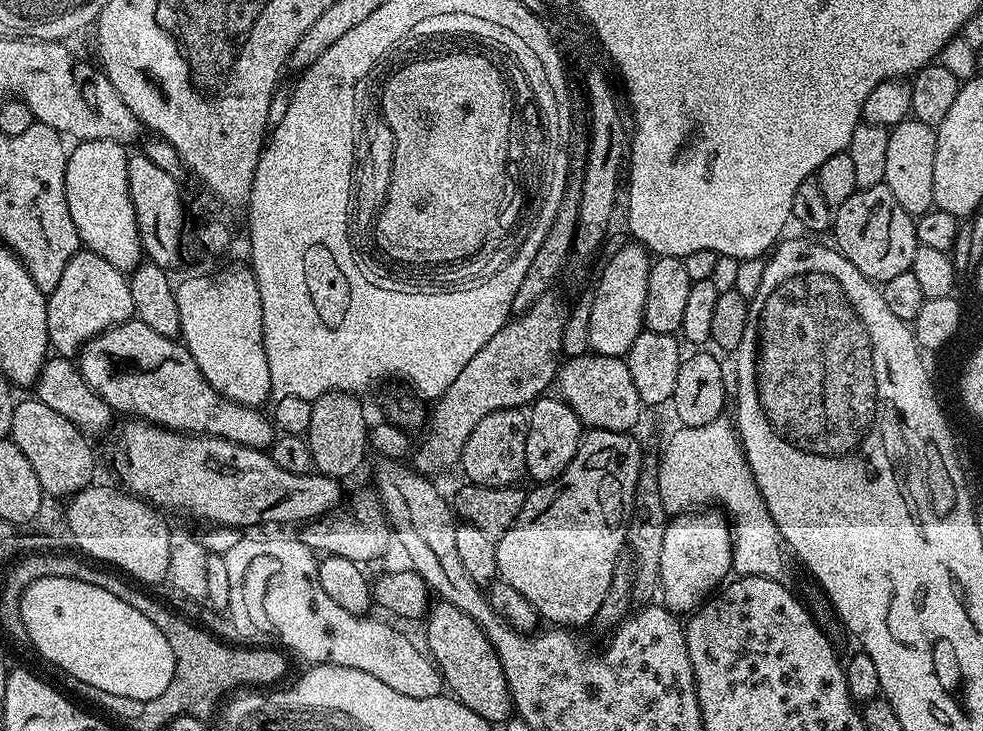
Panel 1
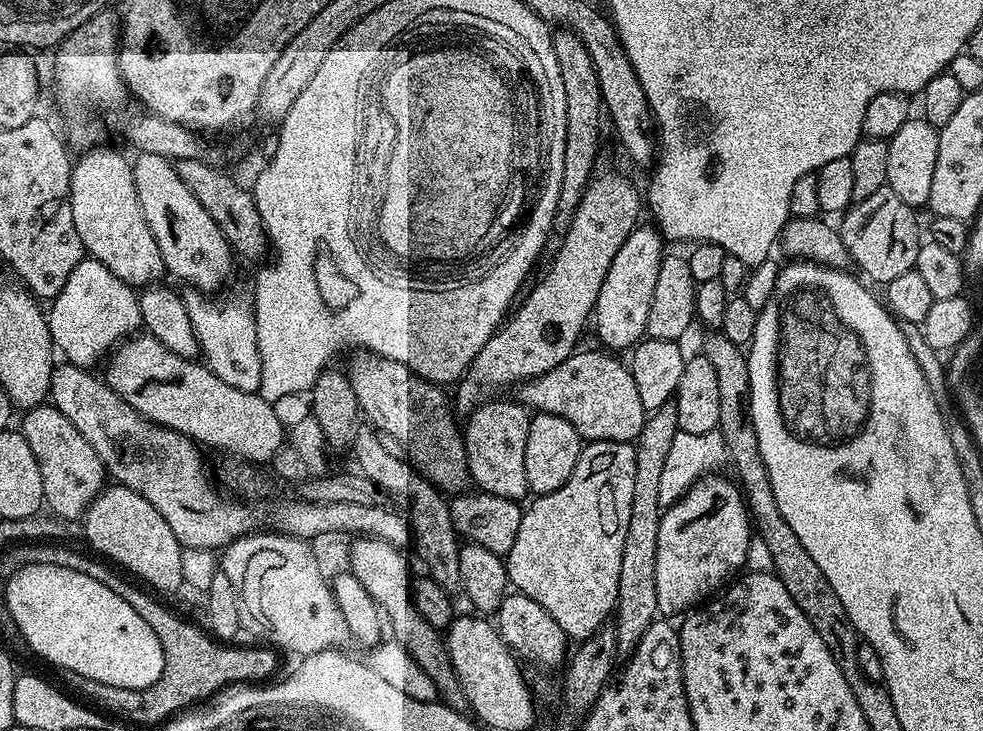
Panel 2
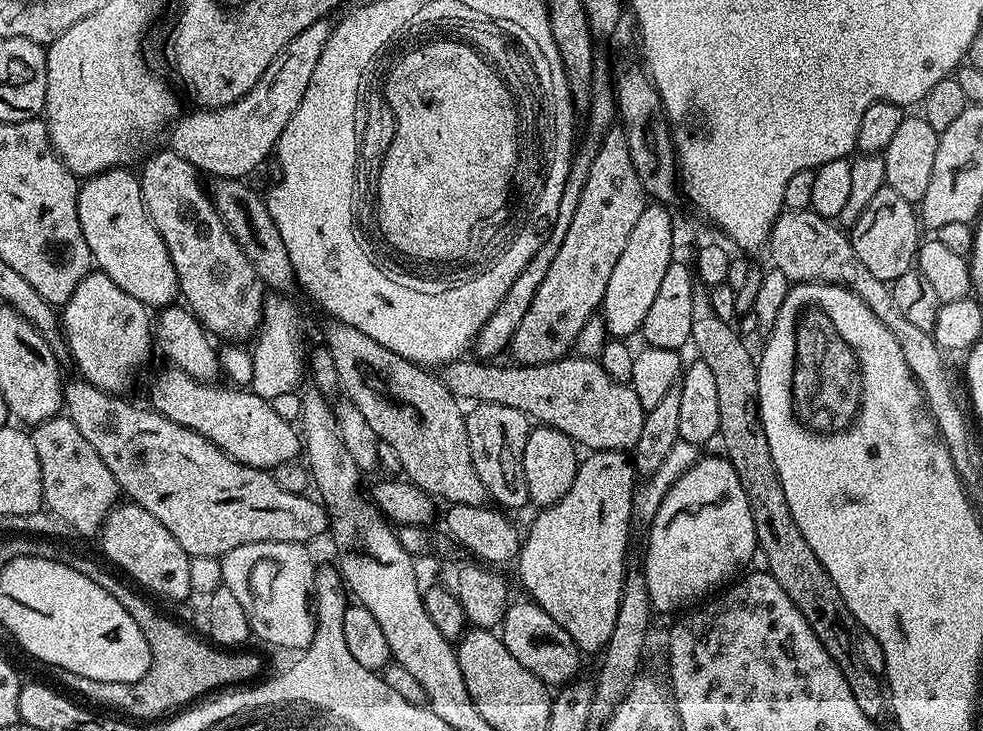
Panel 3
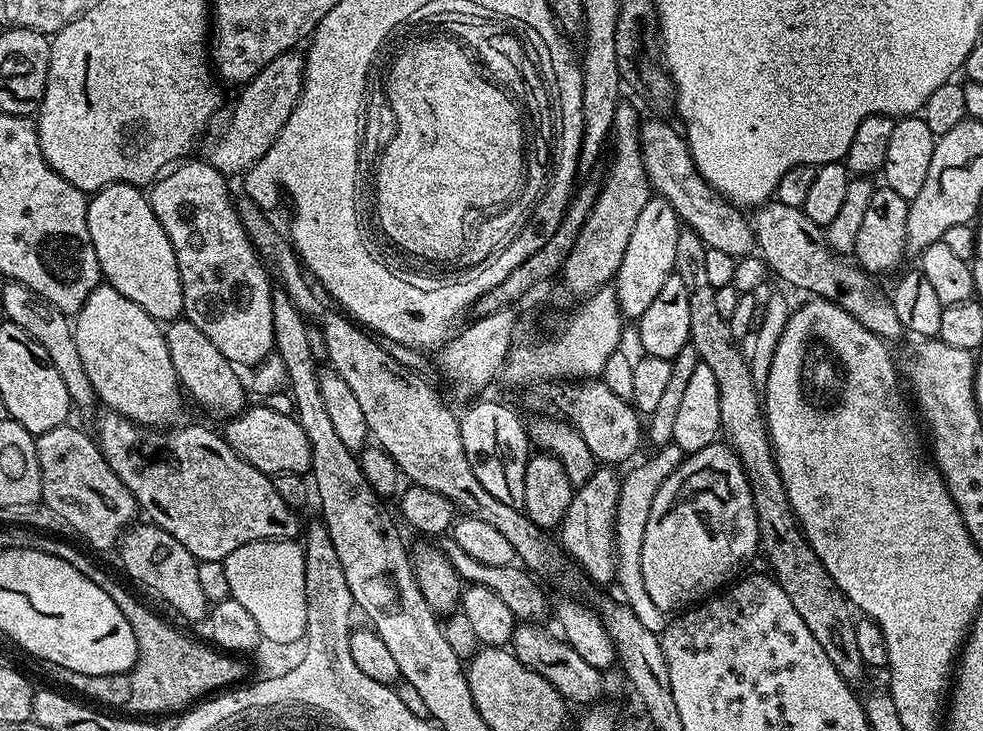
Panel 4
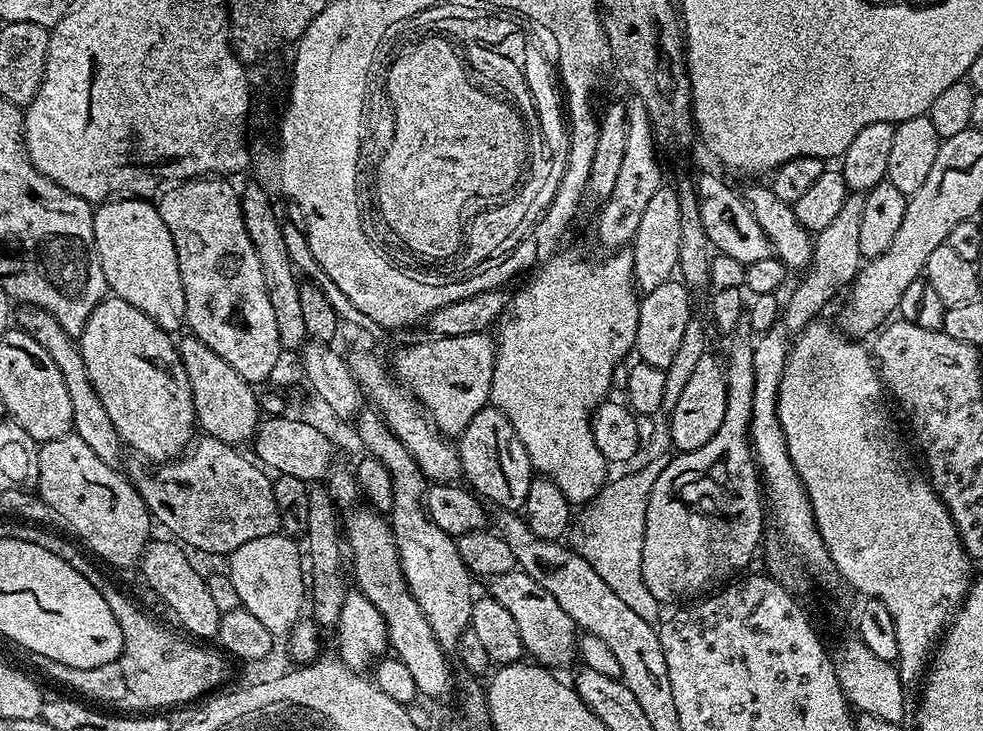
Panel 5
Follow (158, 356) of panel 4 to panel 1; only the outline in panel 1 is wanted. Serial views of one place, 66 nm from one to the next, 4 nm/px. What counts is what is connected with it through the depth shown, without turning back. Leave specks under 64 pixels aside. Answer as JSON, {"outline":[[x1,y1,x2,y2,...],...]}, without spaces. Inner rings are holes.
{"outline":[[81,250,66,266,62,274,62,282,58,282,55,290,47,293,48,297,48,330,50,333,50,344,61,356,75,357,80,349,92,340,98,333,112,328,116,324,125,324,127,320,133,319,132,299,130,298,130,286,128,276,118,271,106,258,102,258,94,252]]}

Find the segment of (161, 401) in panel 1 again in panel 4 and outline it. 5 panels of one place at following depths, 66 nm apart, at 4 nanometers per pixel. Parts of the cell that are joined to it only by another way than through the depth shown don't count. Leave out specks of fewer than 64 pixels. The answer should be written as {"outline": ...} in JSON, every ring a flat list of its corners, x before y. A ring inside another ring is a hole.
{"outline":[[266,406,260,408,245,407,238,416,231,417,228,424,222,428,224,440,238,453,250,466,258,470,275,474,278,472,307,473,312,467,312,447,302,430,295,415,277,414]]}

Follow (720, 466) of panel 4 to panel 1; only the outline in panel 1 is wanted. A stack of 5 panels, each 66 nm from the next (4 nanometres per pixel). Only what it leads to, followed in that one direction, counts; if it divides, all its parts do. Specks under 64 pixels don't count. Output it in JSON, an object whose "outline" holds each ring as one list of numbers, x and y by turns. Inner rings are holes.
{"outline":[[691,512,677,515,666,526,660,556,659,591,669,612,682,616,695,611,732,569,732,534,721,514]]}

